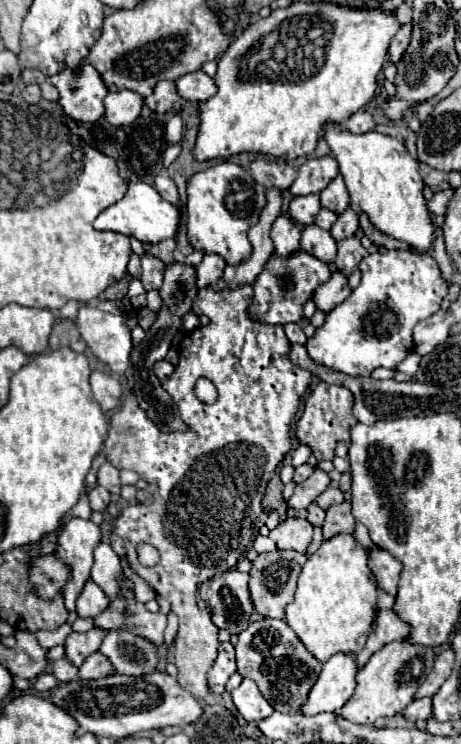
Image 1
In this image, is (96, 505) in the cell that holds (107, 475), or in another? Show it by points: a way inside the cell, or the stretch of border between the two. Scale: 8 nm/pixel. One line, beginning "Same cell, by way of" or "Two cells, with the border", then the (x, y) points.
Two cells, with the border (97, 484), (107, 489), (107, 491), (109, 491), (109, 493), (111, 494), (111, 497), (113, 498)

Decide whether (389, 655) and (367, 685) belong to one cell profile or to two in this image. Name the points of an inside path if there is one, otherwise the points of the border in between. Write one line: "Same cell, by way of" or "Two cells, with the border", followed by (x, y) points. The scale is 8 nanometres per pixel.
Same cell, by way of (382, 685)

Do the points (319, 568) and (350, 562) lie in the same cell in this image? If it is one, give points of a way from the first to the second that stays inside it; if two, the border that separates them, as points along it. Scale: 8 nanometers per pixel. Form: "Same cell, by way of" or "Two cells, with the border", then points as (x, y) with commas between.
Same cell, by way of (339, 573)

